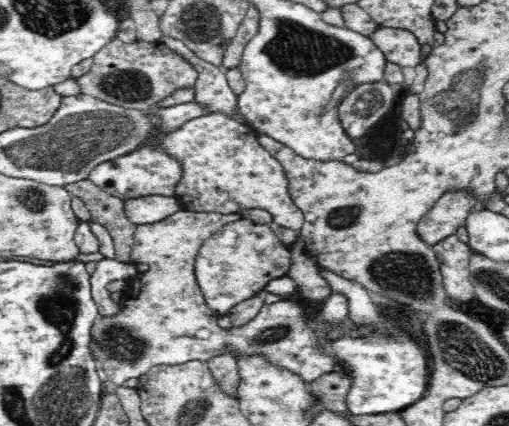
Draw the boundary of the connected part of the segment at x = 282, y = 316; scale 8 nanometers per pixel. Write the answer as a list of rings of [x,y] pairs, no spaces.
[[[176,195],[138,196],[125,199],[123,206],[129,221],[137,225],[133,235],[132,262],[148,263],[149,269],[128,280],[129,288],[124,292],[119,303],[118,313],[110,315],[110,318],[102,318],[99,315],[97,323],[94,323],[92,331],[90,331],[90,336],[92,336],[90,350],[95,359],[103,363],[107,379],[112,380],[112,383],[121,385],[132,377],[140,378],[154,366],[160,364],[180,365],[192,360],[207,362],[211,357],[220,354],[230,354],[236,359],[238,356],[266,354],[266,358],[272,364],[296,372],[308,384],[324,373],[330,373],[330,371],[344,373],[350,369],[346,363],[336,361],[336,356],[330,356],[322,348],[316,346],[313,319],[310,318],[308,307],[292,298],[282,299],[271,304],[265,303],[260,308],[258,315],[246,325],[234,326],[230,330],[222,330],[218,326],[217,314],[206,305],[200,286],[196,281],[195,259],[200,246],[223,225],[229,224],[234,218],[233,215],[191,212],[182,209]]]

